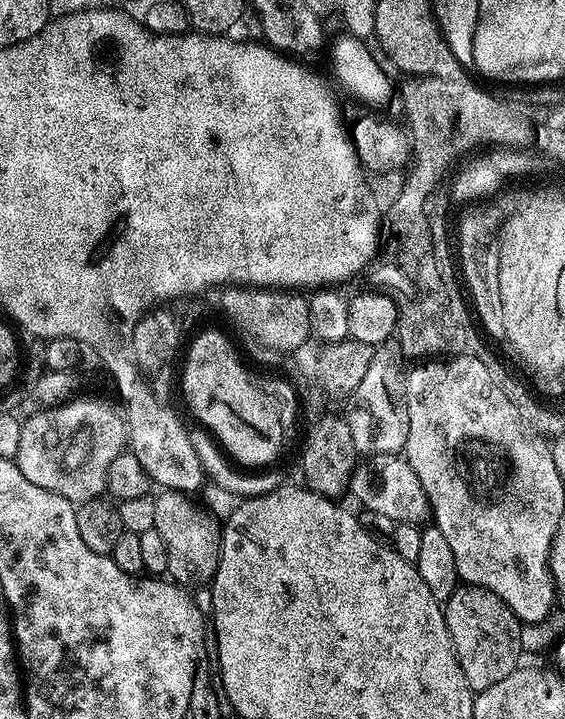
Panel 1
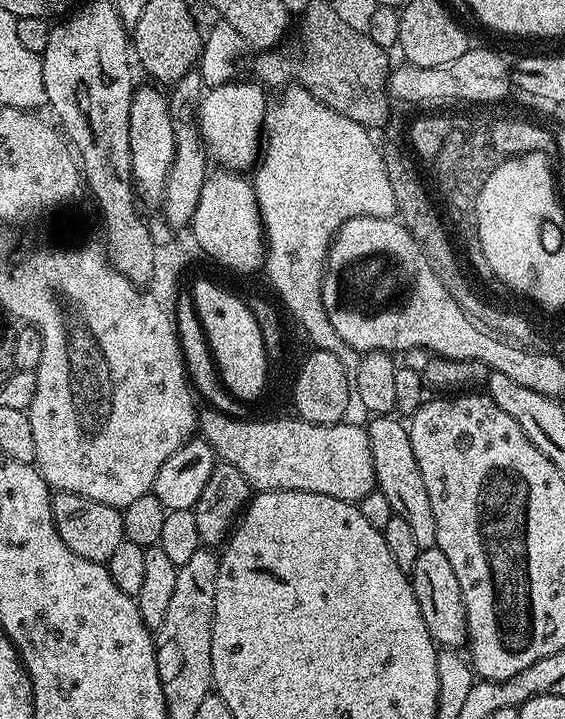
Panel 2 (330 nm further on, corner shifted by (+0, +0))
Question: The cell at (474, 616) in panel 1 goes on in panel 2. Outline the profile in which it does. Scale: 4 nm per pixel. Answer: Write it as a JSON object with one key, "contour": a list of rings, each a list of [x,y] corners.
{"contour":[[[437,547],[422,548],[410,579],[414,598],[418,598],[418,610],[422,610],[422,619],[426,622],[426,630],[430,630],[432,641],[440,648],[463,649],[468,643],[466,606],[462,602],[462,586],[458,586],[458,577],[454,575],[446,554]]]}

